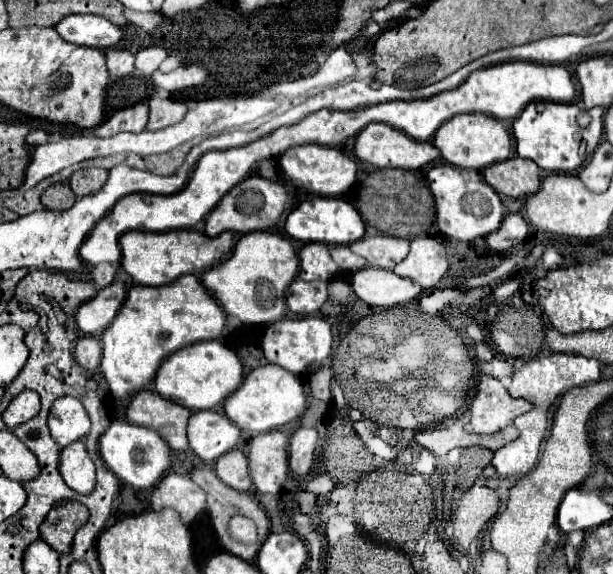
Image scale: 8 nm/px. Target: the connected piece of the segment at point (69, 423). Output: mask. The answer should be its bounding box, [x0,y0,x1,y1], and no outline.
[47,396,91,446]

